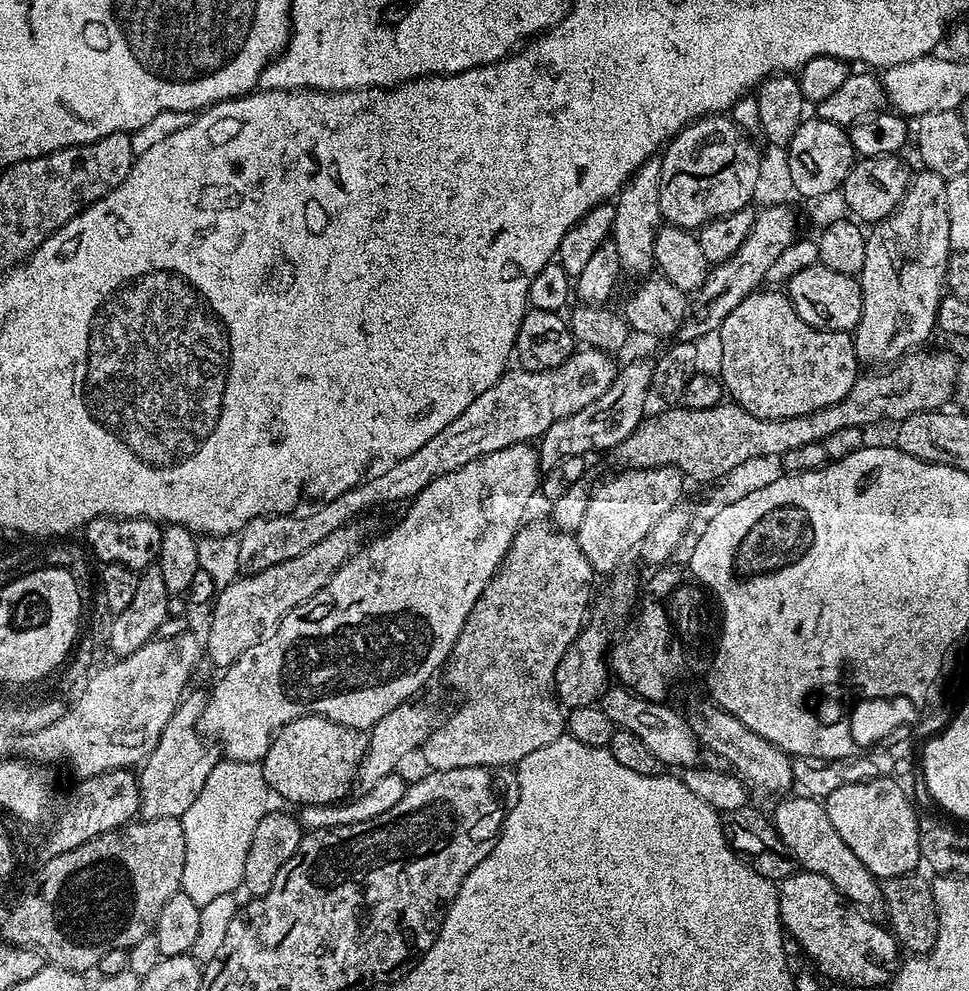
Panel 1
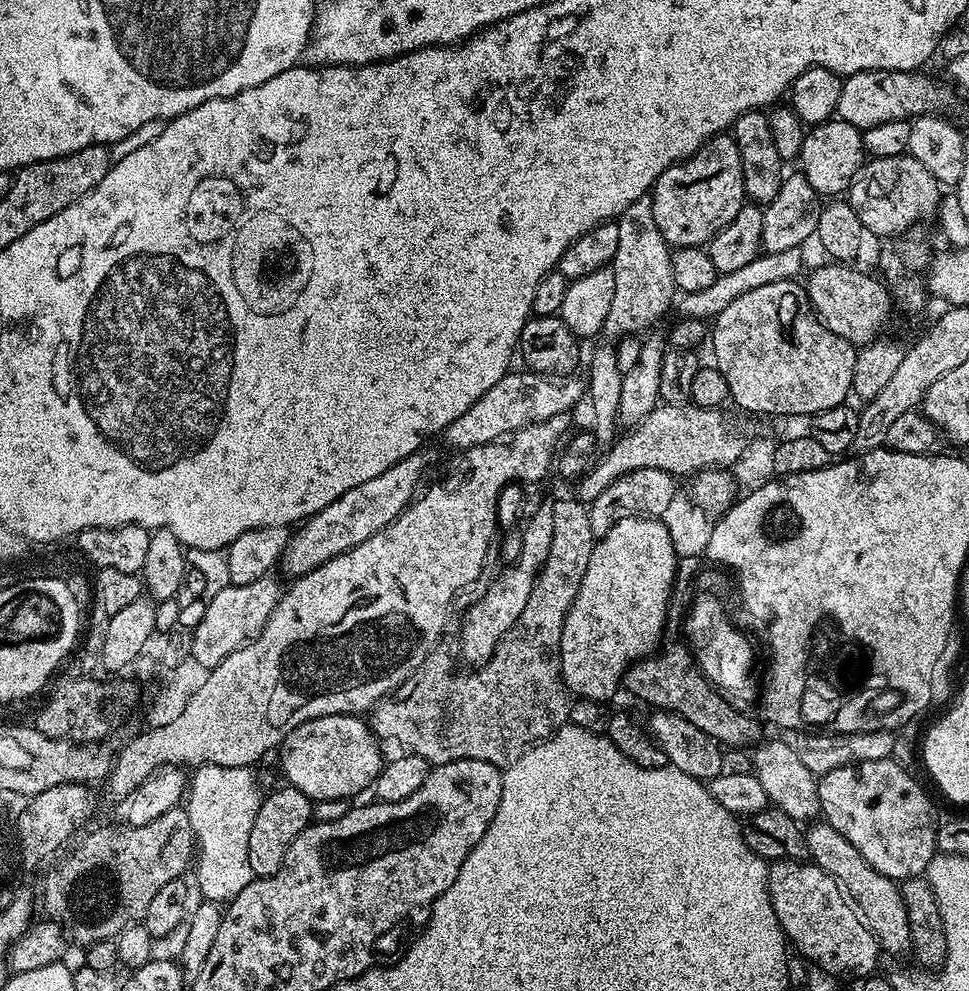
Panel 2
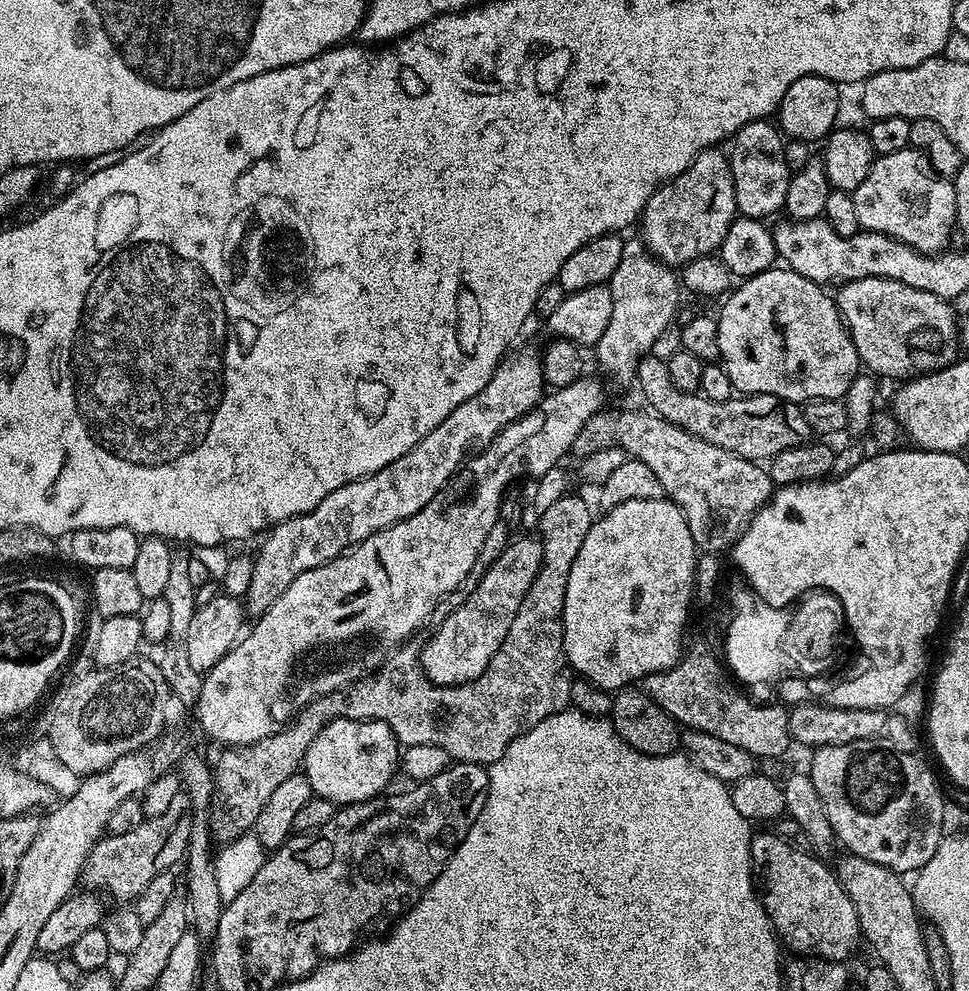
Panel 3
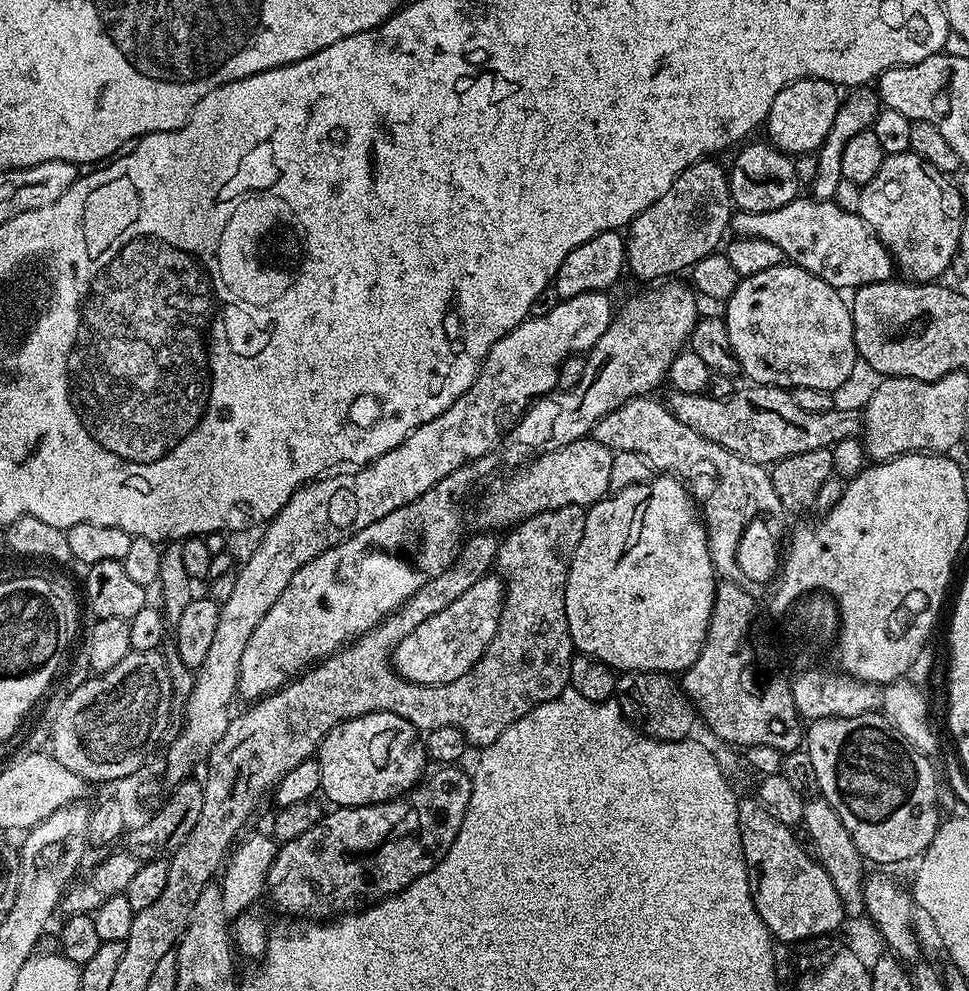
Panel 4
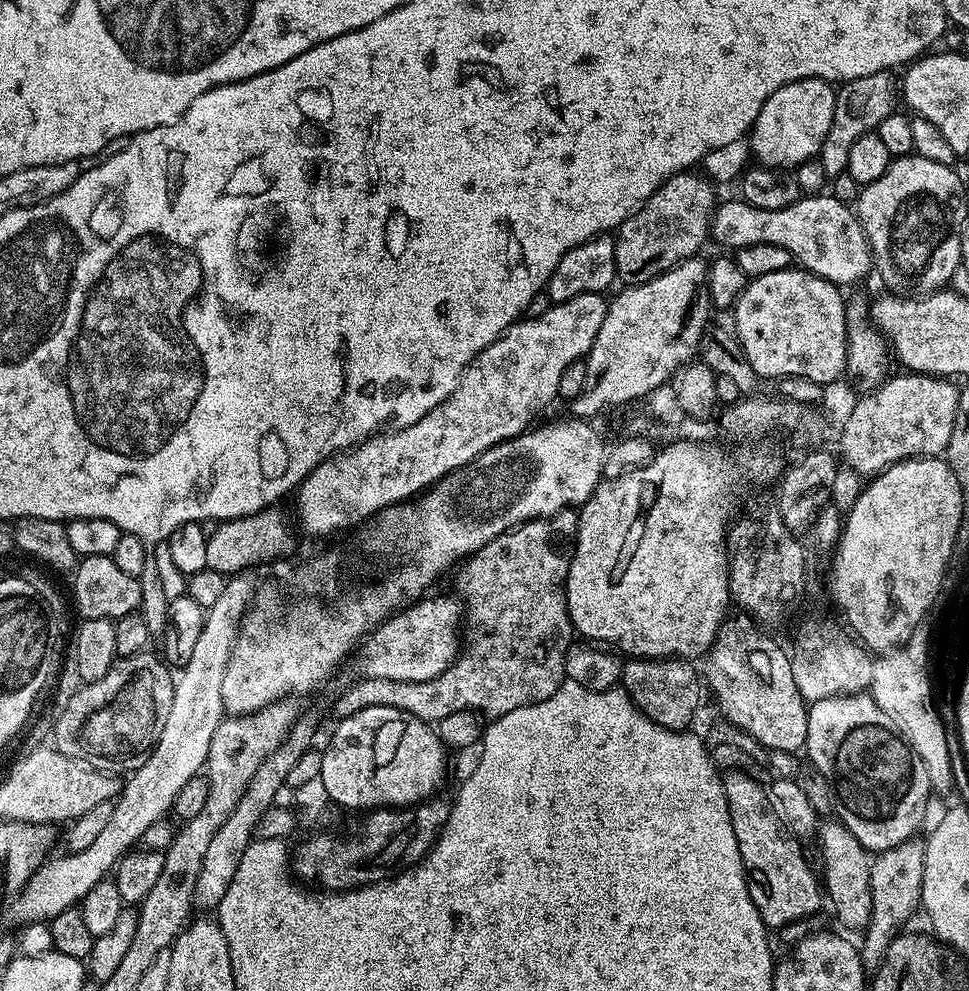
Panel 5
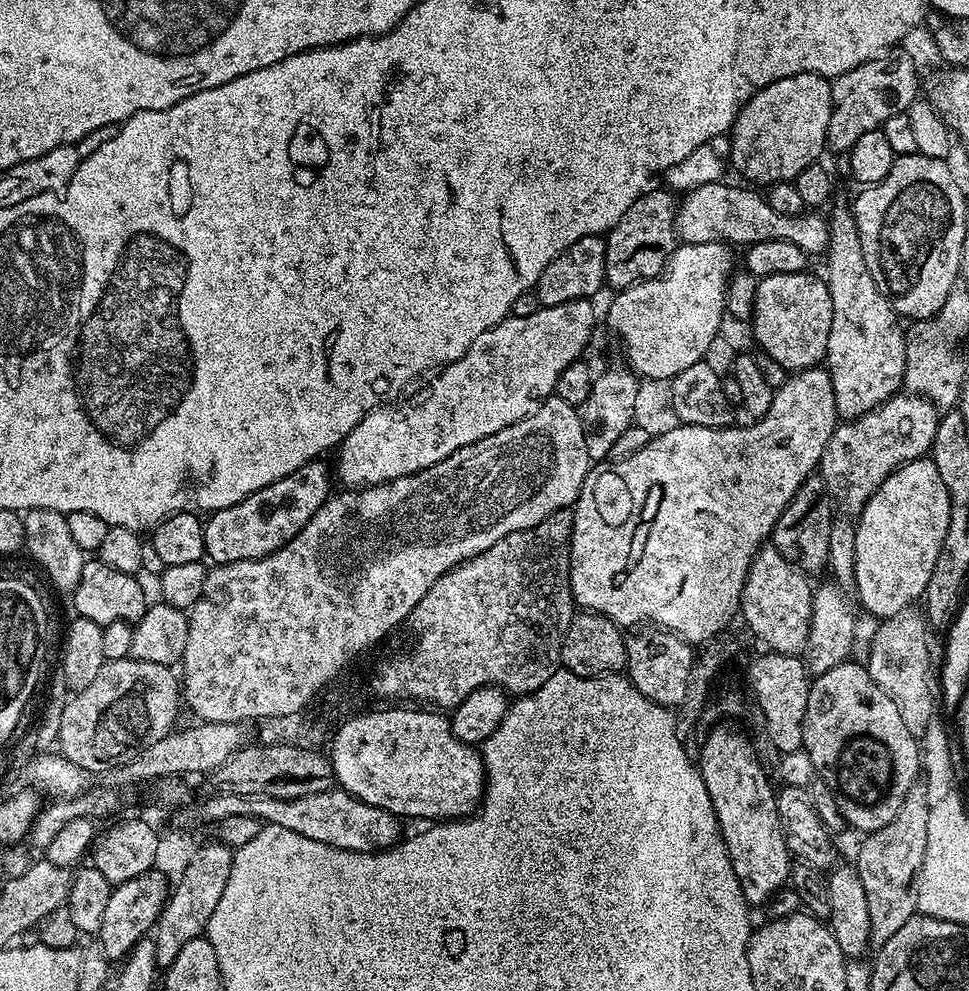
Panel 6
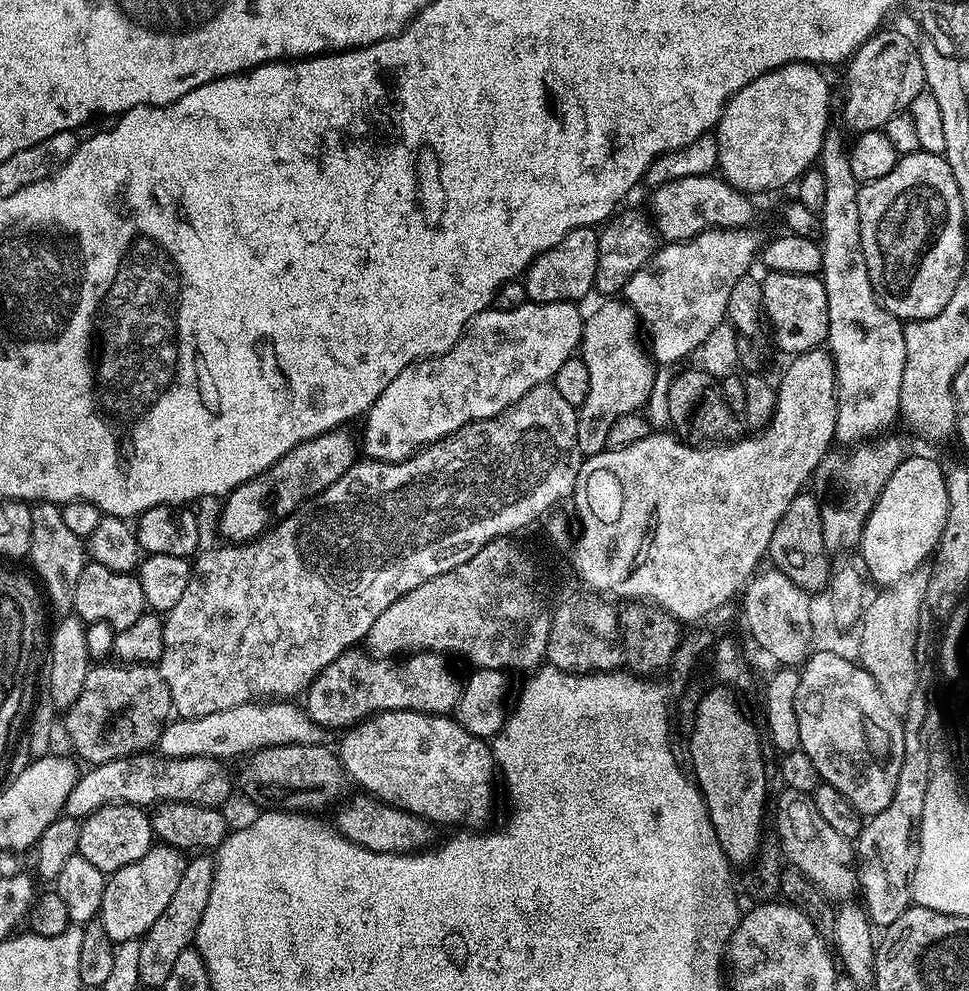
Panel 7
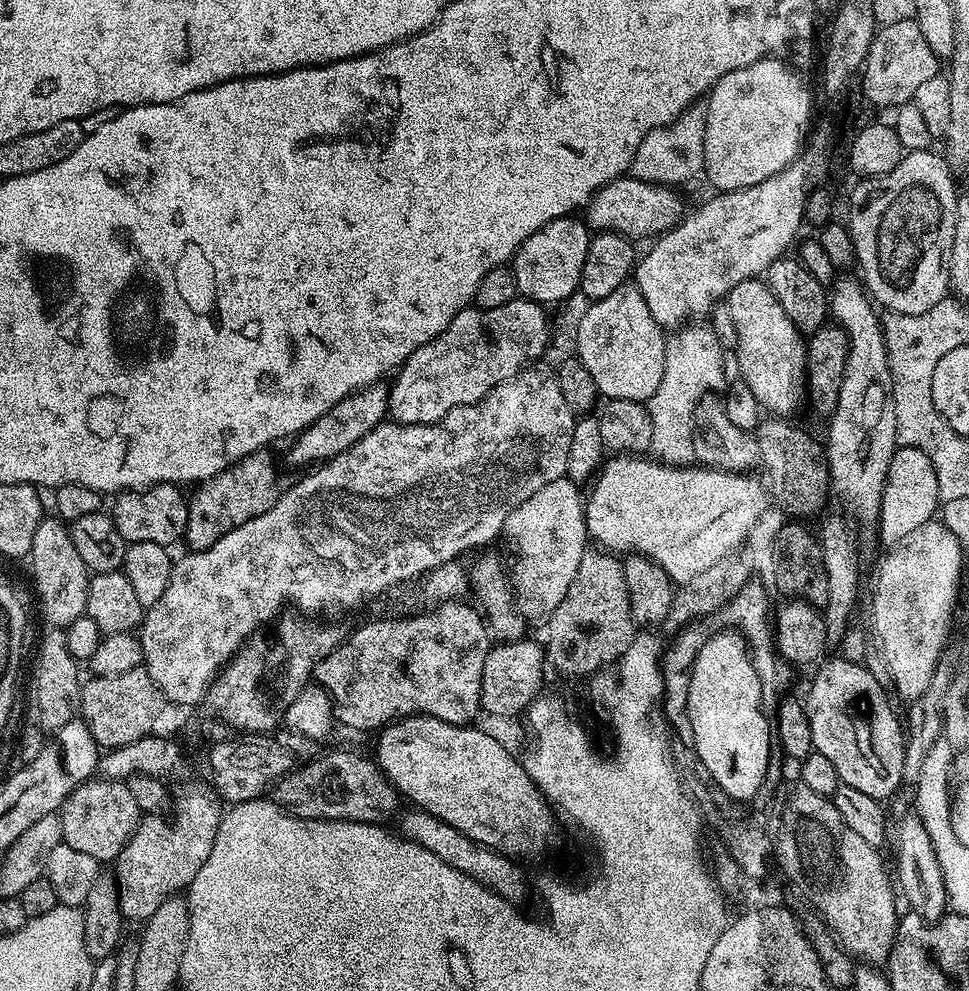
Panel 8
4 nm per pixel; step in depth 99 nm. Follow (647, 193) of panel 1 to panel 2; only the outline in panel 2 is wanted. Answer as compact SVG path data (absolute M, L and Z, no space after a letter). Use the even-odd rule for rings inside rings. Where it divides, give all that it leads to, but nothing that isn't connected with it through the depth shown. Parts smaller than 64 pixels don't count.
M651 195L638 198L634 206L618 217L618 254L614 254L610 267L614 274L614 302L610 302L603 335L632 338L640 334L636 332L647 333L651 324L658 323L670 312L678 291L672 270L672 252L658 230L658 222L654 222Z

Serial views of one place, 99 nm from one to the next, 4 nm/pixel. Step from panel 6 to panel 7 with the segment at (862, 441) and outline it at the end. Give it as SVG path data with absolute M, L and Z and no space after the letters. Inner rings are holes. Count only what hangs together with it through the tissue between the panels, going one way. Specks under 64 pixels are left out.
M884 444L881 448L860 446L849 456L826 458L816 467L814 473L814 492L820 500L822 514L822 538L824 549L830 554L848 552L859 545L866 522L886 486L890 482L890 474L900 465L902 453L892 444Z

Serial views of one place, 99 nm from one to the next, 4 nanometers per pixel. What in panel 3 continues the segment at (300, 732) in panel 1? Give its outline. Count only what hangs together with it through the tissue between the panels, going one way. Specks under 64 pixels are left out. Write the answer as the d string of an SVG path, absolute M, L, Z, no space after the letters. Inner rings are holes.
M332 720L310 742L302 771L317 797L343 806L377 799L398 772L401 760L400 741L380 720Z

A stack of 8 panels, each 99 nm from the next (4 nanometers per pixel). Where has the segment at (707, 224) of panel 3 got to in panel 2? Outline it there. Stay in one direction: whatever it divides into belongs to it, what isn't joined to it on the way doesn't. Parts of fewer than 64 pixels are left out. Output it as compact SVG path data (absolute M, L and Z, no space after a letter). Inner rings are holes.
M728 134L711 136L694 155L669 166L652 185L650 195L654 222L658 222L668 245L673 249L707 246L746 203L742 158L738 158L736 141Z

